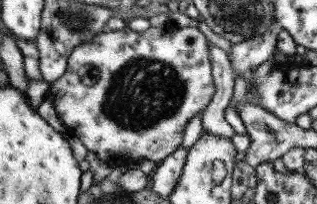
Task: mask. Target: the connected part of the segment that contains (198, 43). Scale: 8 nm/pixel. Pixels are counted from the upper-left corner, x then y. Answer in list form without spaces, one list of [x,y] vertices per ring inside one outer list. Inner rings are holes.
[[[166,22],[162,27],[150,26],[144,32],[136,32],[128,26],[117,31],[105,30],[105,32],[93,36],[90,40],[84,41],[84,44],[76,46],[68,56],[66,72],[58,80],[50,83],[48,98],[54,103],[56,112],[68,131],[77,136],[87,150],[94,152],[104,162],[114,164],[115,168],[118,167],[118,162],[122,162],[122,160],[138,160],[138,158],[148,158],[148,160],[153,160],[156,164],[159,164],[172,152],[176,152],[182,144],[186,124],[193,116],[206,109],[206,106],[212,101],[215,90],[212,62],[210,62],[210,54],[208,54],[208,40],[204,34],[198,27],[178,27]]]

